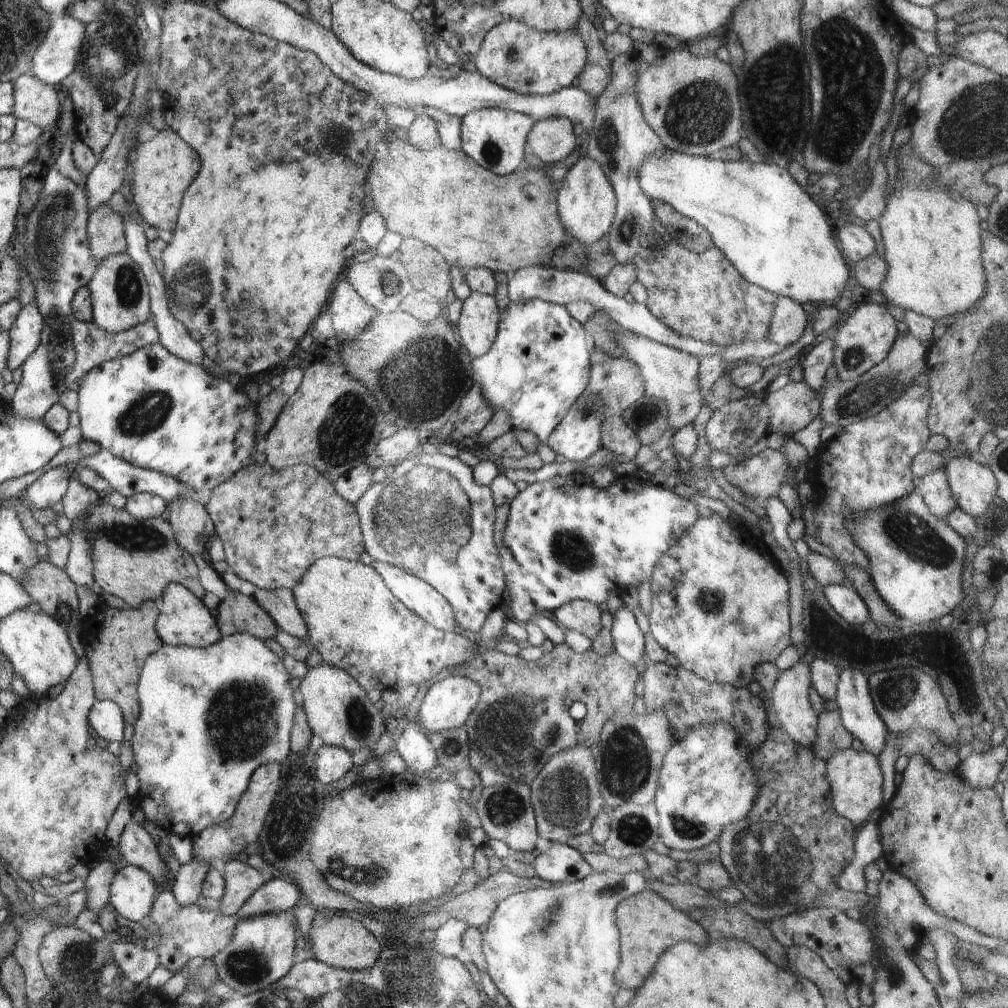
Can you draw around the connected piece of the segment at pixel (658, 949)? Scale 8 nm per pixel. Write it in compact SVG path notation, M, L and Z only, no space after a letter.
M646 888L642 892L621 900L616 910L616 926L620 930L619 945L622 952L622 962L614 974L616 984L620 988L636 990L644 984L646 976L658 962L658 954L668 950L678 940L690 940L694 944L706 944L708 934L687 913L675 909L660 895Z

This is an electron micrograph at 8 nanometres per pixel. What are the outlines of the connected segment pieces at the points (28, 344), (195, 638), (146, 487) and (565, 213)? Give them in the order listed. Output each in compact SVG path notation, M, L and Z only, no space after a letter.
M24 305L10 332L7 367L13 371L21 368L22 363L36 350L41 341L43 318L36 305Z
M168 583L160 603L158 629L166 645L206 648L222 639L218 621L212 618L208 608L200 602L199 598L196 598L191 589L178 583Z
M104 449L94 454L94 456L82 457L78 461L74 461L70 468L73 468L78 462L80 462L83 467L88 467L94 470L94 472L97 472L102 478L105 478L110 486L109 490L118 491L126 498L136 493L150 493L163 497L165 501L170 503L171 501L186 499L187 497L192 498L194 496L195 490L191 486L176 480L176 477L130 464L123 458L115 457L111 452L106 452Z
M582 157L566 173L557 194L557 211L567 231L582 244L591 248L604 234L608 233L613 223L617 200L612 183L604 174L601 164L590 157Z

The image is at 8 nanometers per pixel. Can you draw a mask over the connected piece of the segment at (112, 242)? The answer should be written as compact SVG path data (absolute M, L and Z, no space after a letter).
M106 204L100 205L91 214L89 239L92 254L102 262L108 255L126 250L125 220L121 214L112 212Z

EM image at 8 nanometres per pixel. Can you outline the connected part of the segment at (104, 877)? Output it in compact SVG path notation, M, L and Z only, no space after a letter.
M106 858L99 861L89 871L86 877L86 890L88 891L87 910L91 910L96 916L109 902L110 889L113 878L115 877L116 864L112 859Z

